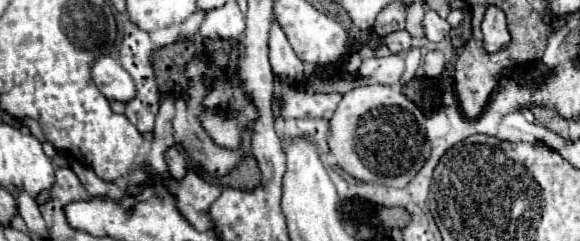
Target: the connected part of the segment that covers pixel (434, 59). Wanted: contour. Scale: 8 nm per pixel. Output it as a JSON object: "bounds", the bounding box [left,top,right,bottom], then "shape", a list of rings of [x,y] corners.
{"bounds":[424,51,444,77],"shape":[[[428,51],[424,57],[424,71],[428,77],[440,77],[440,73],[444,71],[444,53],[442,51]]]}

